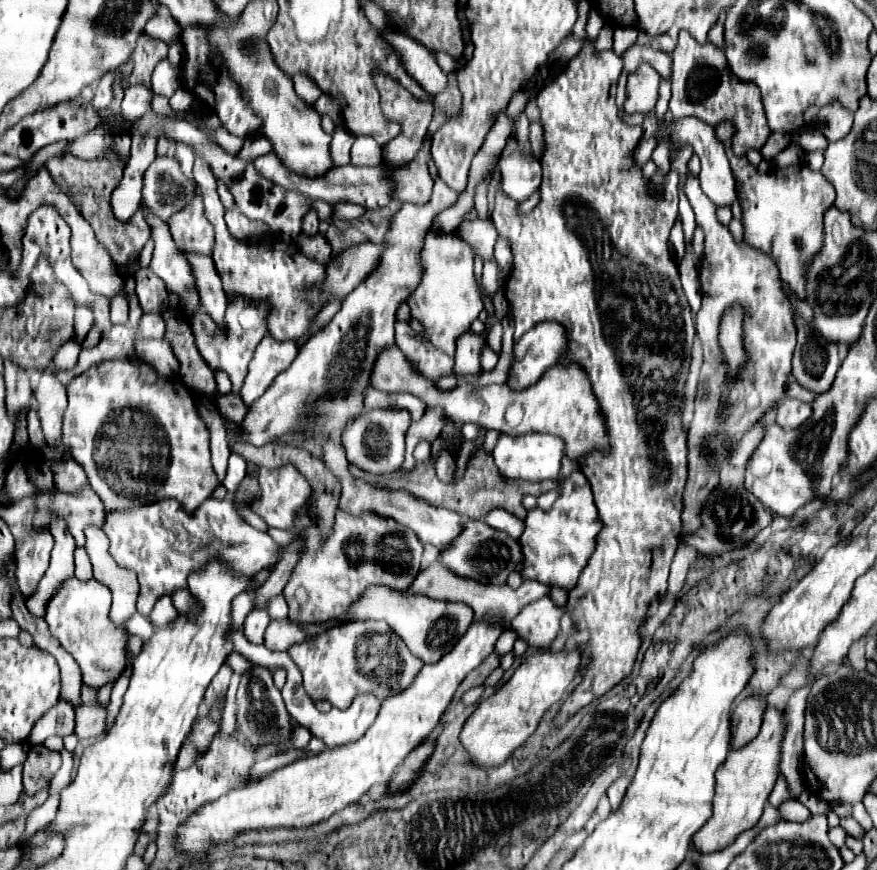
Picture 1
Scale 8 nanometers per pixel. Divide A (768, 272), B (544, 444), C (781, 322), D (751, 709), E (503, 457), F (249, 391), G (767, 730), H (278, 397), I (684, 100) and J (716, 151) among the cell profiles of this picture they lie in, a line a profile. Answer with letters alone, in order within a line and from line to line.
A C
B E
D
F
G
H
I
J

